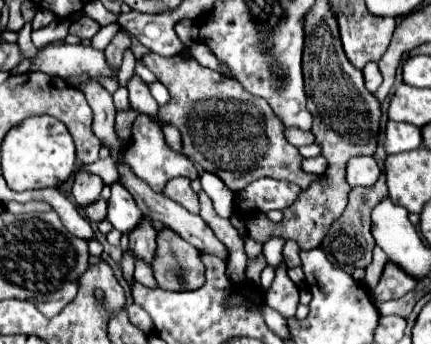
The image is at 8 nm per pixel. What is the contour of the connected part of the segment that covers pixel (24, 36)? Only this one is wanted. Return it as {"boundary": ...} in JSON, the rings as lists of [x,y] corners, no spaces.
{"boundary":[[[26,23],[22,27],[22,31],[18,33],[18,47],[20,47],[24,59],[30,59],[30,57],[34,57],[38,53],[38,49],[34,47],[34,43],[30,39],[30,31],[32,31],[32,27],[30,27],[30,23]]]}

